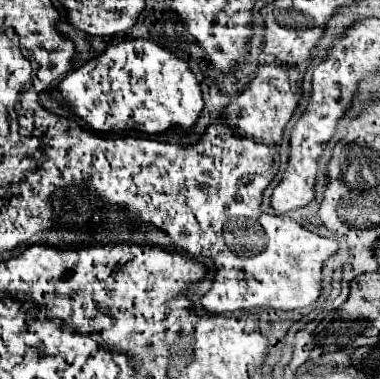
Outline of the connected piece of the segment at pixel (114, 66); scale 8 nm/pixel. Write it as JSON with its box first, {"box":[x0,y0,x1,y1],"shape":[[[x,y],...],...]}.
{"box":[58,39,204,135],"shape":[[[144,39],[110,45],[100,57],[68,73],[58,85],[58,93],[68,103],[70,111],[80,115],[90,127],[136,123],[142,126],[142,131],[152,135],[169,131],[193,133],[194,123],[204,105],[200,83],[188,63]]]}

